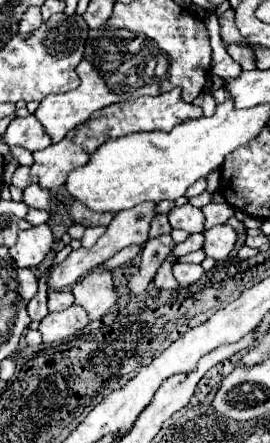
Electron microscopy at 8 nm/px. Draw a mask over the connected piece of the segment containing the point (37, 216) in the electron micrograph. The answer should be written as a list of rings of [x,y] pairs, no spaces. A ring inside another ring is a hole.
[[[30,207],[28,209],[28,215],[26,215],[26,221],[30,225],[40,225],[40,223],[46,223],[48,221],[48,213],[44,209],[36,209],[36,207]]]

